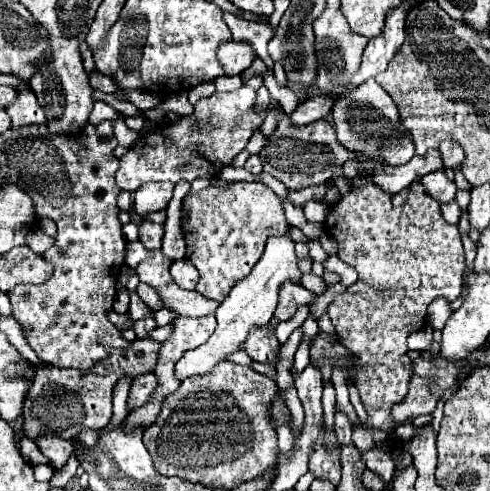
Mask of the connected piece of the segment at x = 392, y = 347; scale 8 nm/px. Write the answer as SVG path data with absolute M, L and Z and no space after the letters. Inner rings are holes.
M369 182L357 184L337 206L329 208L325 230L339 242L337 256L359 272L359 280L329 304L327 314L341 342L359 360L355 386L369 414L369 424L393 434L389 406L405 398L411 378L407 336L425 328L427 306L437 296L455 300L461 294L465 270L461 234L443 218L441 204L421 184L403 206L395 208L391 194Z

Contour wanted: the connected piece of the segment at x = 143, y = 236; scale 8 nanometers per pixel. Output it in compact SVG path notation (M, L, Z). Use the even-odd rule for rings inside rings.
M143 220L139 226L139 240L143 242L143 246L149 252L157 252L161 250L161 240L163 240L163 226L161 224L153 224L149 220Z

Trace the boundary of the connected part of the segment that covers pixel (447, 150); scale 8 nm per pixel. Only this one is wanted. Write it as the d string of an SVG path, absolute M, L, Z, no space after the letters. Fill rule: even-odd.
M441 142L439 150L441 150L441 158L443 158L445 168L449 168L453 172L459 172L463 168L465 154L461 148L457 148L457 142Z

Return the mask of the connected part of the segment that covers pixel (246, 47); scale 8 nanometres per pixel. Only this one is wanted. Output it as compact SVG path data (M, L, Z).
M225 40L217 48L217 60L223 66L227 76L235 76L251 66L251 62L255 60L255 50L251 44L237 42L237 40Z

